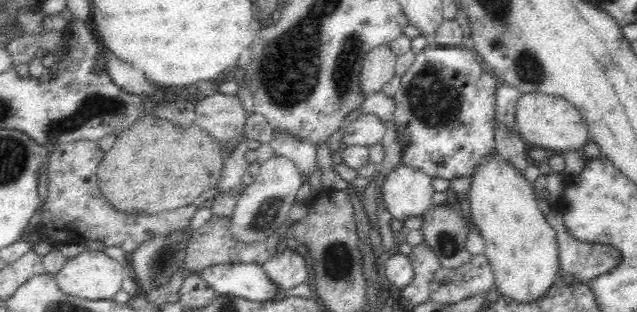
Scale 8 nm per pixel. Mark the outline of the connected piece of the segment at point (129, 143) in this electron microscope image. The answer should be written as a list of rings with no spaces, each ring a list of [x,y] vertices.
[[[150,111],[138,122],[135,122],[132,125],[132,128],[126,129],[120,136],[116,137],[114,146],[104,153],[104,159],[96,170],[96,176],[99,184],[99,191],[103,194],[103,198],[109,202],[109,206],[113,206],[113,208],[119,212],[133,214],[133,216],[136,216],[137,214],[153,215],[164,211],[171,211],[172,209],[179,209],[195,203],[195,199],[197,199],[201,193],[216,187],[222,174],[223,165],[224,160],[219,152],[219,142],[217,142],[209,132],[203,131],[195,123],[191,127],[183,130],[181,126],[173,125],[173,123],[169,123],[169,121],[163,121],[160,117],[153,116]]]

